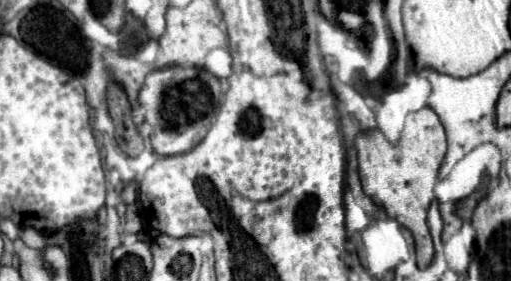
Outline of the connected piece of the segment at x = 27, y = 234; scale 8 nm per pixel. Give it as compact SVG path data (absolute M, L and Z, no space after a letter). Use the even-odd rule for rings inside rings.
M27 227L27 229L23 229L23 231L19 233L19 237L21 237L29 247L33 247L33 249L43 249L43 247L45 247L45 237L43 237L37 229Z

